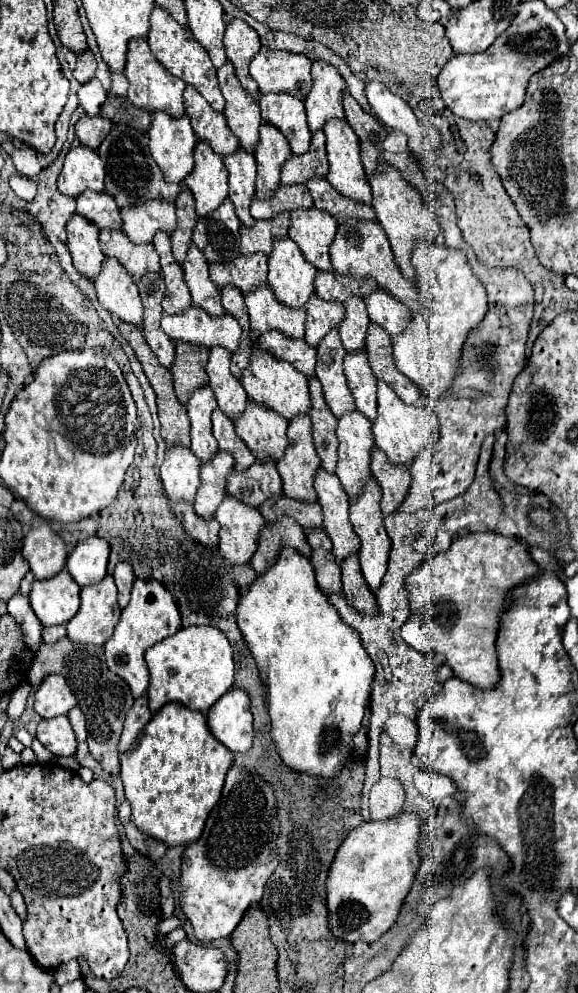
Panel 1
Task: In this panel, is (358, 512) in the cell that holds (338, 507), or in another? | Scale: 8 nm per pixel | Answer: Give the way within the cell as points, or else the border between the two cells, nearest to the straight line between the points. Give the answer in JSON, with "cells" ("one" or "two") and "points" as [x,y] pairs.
{"cells":"two","points":[[350,498],[349,519],[351,520],[355,533],[357,533],[360,539],[360,549],[358,553]]}

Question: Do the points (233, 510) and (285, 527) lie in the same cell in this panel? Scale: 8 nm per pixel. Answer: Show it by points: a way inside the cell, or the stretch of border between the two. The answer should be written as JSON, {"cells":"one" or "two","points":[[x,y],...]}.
{"cells":"two","points":[[250,564],[253,555],[255,555],[256,550],[258,549],[258,540],[260,532],[264,529],[264,526],[267,526],[268,522]]}

